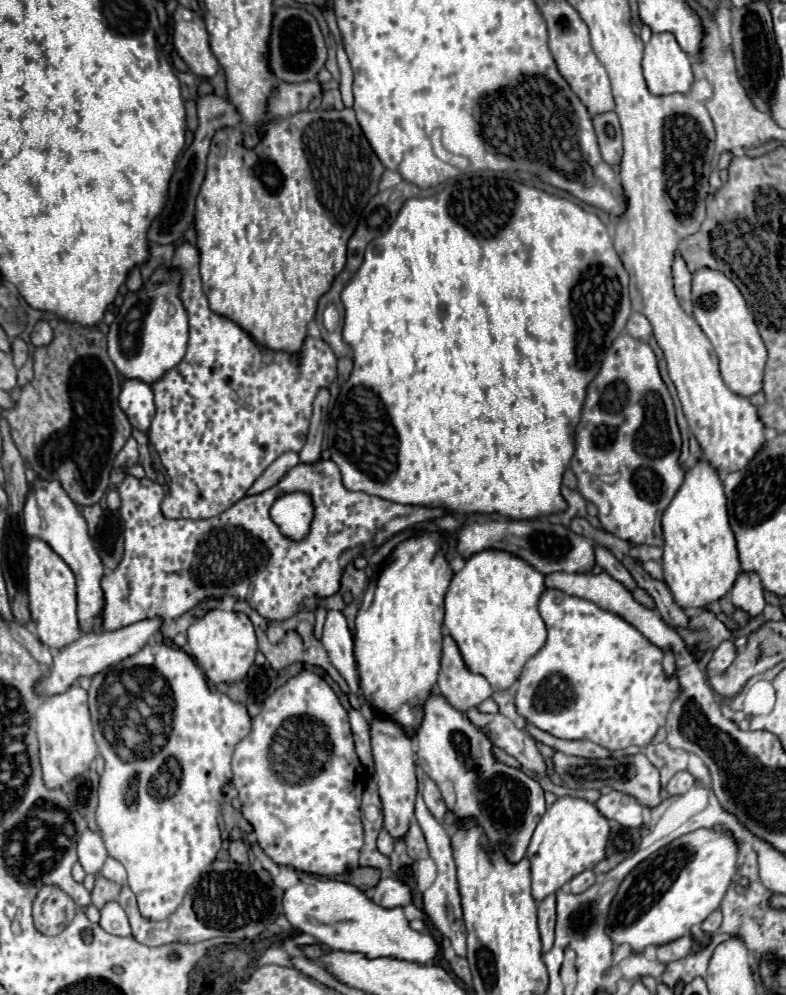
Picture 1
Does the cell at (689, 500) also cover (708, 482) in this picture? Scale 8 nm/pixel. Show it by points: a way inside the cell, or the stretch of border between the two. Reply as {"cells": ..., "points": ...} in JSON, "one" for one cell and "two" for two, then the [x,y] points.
{"cells":"one","points":[[694,506]]}

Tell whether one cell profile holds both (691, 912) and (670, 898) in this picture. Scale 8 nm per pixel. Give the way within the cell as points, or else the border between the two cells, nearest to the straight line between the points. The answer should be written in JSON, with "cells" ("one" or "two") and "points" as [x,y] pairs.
{"cells":"one","points":[[688,907]]}

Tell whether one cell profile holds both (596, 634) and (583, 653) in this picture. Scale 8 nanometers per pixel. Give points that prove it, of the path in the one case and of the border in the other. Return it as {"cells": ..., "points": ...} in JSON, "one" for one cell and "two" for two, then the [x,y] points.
{"cells":"one","points":[[585,643]]}

